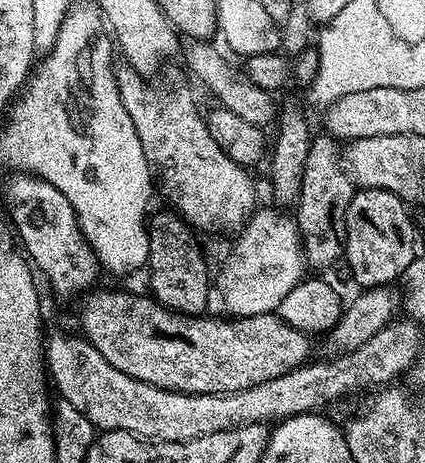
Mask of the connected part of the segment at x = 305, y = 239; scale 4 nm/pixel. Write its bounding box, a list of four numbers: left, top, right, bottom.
[293,136,357,270]

